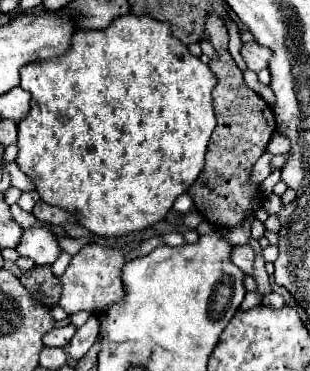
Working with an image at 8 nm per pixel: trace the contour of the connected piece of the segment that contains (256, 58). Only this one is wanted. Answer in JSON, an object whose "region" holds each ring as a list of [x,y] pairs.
{"region":[[[257,41],[243,43],[243,47],[241,47],[241,57],[245,59],[247,69],[259,73],[261,69],[267,67],[267,63],[269,63],[269,59],[271,59],[271,49],[259,45]]]}

